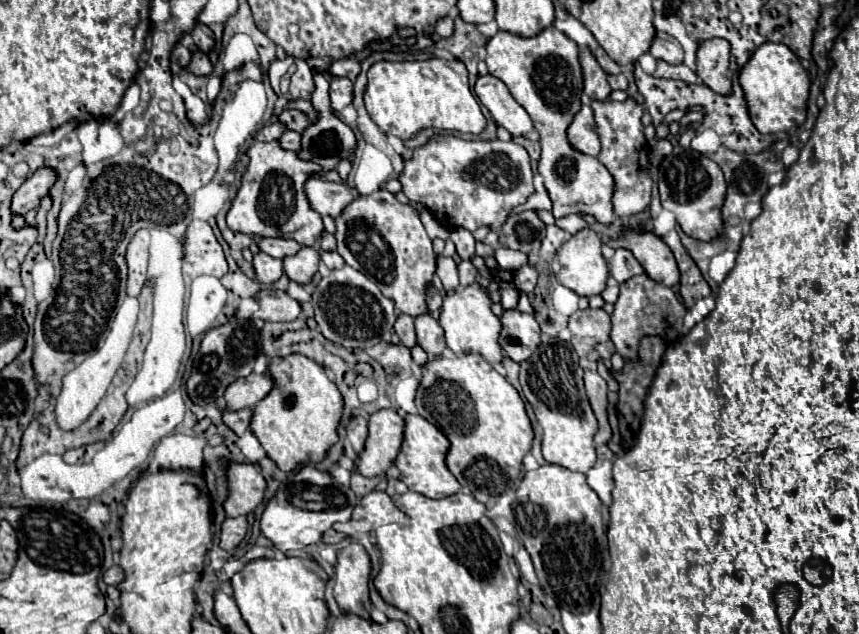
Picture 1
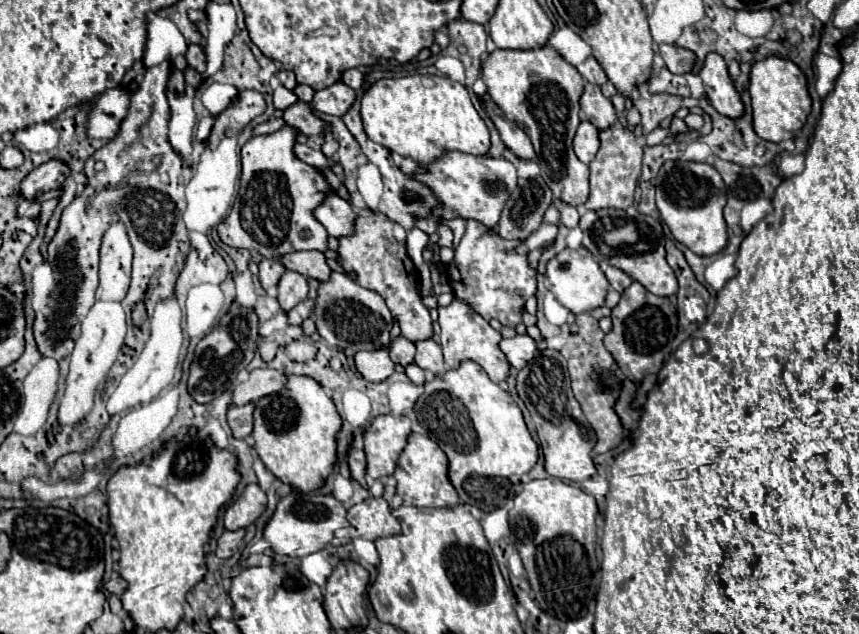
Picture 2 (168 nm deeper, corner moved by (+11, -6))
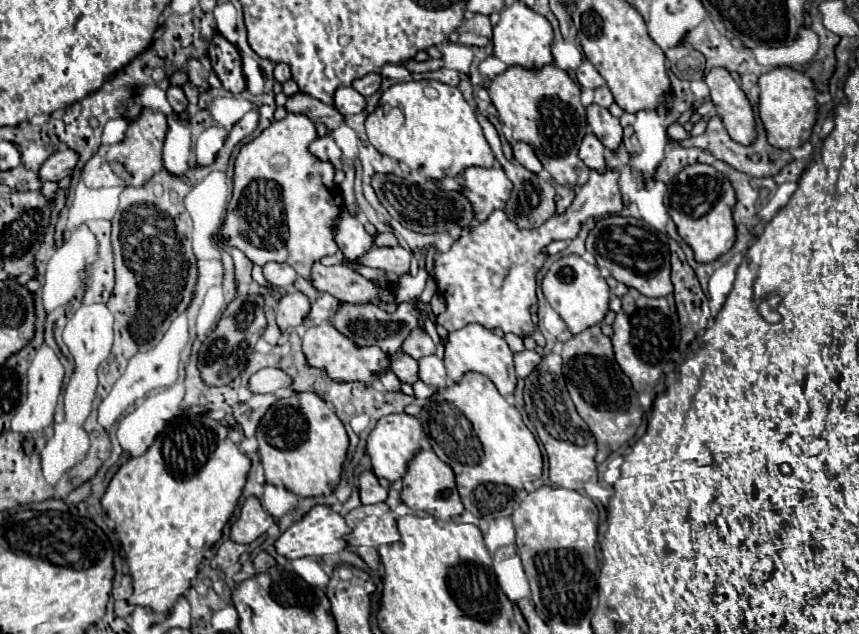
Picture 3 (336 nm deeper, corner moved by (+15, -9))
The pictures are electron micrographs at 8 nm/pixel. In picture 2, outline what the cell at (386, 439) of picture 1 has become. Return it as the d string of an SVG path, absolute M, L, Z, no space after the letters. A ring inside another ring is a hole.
M380 415L364 429L366 475L380 479L392 475L398 455L402 453L410 433L410 419L396 415Z

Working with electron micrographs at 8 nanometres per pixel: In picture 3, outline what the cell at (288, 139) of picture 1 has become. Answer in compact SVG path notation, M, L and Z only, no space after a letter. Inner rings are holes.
M332 134L318 136L318 138L316 138L316 140L310 144L310 152L312 152L316 158L320 158L320 160L328 160L328 162L332 162L335 169L343 169L343 164L340 162L340 156L342 156L342 152L340 152L338 144L334 142Z

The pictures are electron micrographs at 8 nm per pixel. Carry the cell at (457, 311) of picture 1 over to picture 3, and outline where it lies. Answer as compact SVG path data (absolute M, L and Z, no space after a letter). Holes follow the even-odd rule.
M468 324L462 330L450 332L444 346L446 346L444 364L446 364L446 370L448 370L448 378L452 382L460 382L460 378L466 372L480 372L496 384L496 388L502 396L514 394L514 390L516 390L516 372L514 372L514 362L512 362L514 352L508 348L504 338L496 336L492 330L488 330L480 324Z

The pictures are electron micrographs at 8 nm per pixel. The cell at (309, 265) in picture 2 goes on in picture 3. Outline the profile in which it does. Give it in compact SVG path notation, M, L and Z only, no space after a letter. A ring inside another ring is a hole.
M316 262L312 268L312 286L318 292L328 292L346 304L394 302L392 290L376 286L372 280L366 280L348 266L324 266Z

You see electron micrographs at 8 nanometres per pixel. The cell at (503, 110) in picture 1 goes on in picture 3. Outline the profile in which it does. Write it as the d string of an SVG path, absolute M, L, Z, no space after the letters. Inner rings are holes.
M516 142L516 144L512 146L512 150L514 150L514 158L516 158L526 170L530 170L530 172L534 172L534 174L540 174L540 172L544 170L544 166L540 164L540 160L536 158L534 150L532 150L528 144Z

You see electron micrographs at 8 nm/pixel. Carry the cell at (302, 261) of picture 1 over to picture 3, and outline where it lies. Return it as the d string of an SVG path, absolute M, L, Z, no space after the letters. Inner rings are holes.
M290 292L282 296L276 306L278 328L286 332L292 326L300 326L308 316L308 310L310 310L310 302L302 292Z

